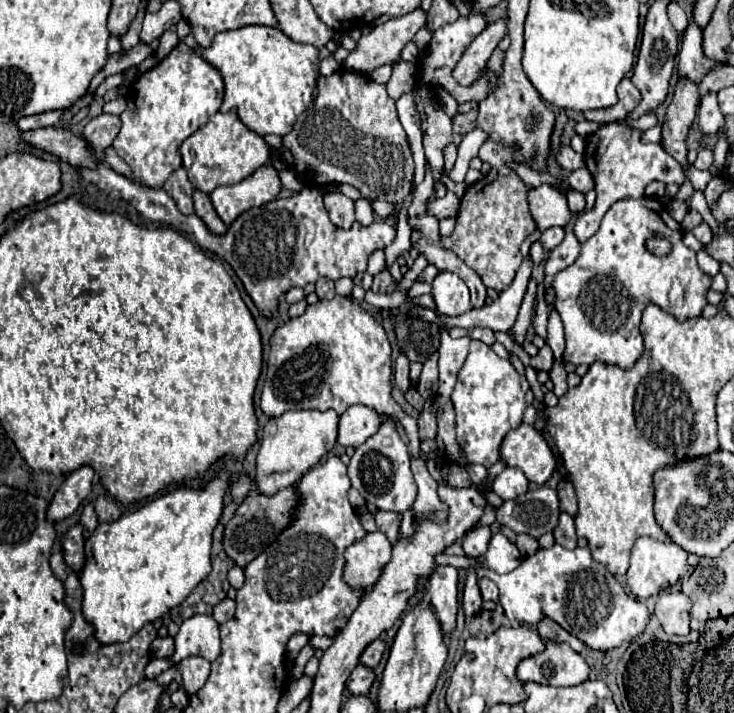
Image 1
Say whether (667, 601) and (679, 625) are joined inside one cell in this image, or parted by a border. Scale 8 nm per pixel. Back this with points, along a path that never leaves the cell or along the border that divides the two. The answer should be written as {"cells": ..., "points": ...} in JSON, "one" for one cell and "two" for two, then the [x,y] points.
{"cells":"one","points":[[674,613]]}

